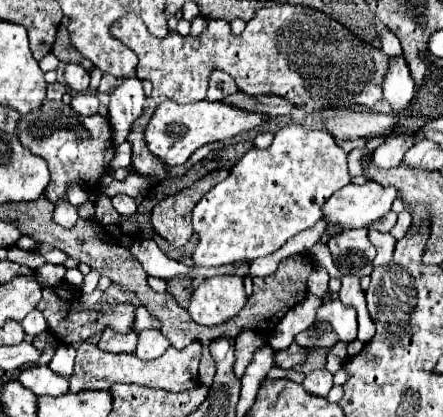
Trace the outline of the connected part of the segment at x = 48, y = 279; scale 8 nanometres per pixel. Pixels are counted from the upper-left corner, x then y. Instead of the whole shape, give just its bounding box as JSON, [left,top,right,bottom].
[35,264,67,287]

